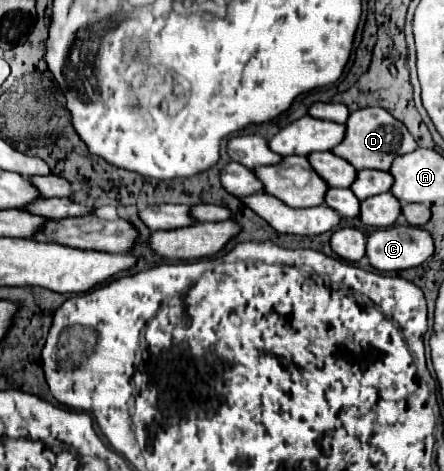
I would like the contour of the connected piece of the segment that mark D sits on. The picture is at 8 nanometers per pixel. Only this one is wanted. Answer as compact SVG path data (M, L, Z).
M361 108L349 114L349 120L345 122L345 138L341 144L337 144L331 152L335 156L341 156L349 164L353 164L357 170L361 168L375 168L375 170L389 170L393 158L399 154L413 152L417 148L415 138L409 134L409 130L403 126L403 122L395 120L387 110L383 108Z

